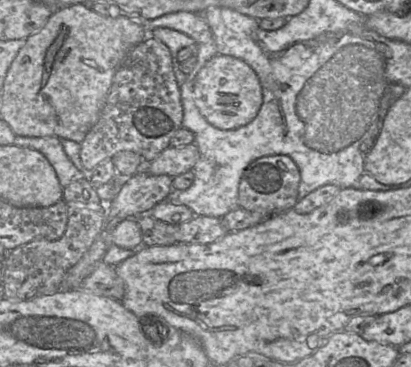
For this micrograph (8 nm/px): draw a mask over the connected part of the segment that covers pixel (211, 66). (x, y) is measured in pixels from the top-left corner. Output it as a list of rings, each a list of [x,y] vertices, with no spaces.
[[[217,54],[208,60],[197,74],[193,99],[201,115],[214,127],[232,130],[250,123],[262,103],[262,86],[256,72],[243,60]]]

